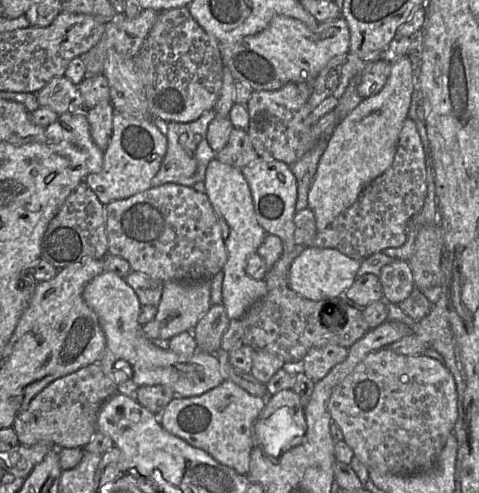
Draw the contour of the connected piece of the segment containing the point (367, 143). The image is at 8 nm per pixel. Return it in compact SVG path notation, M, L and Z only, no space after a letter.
M401 57L392 63L390 76L383 89L376 95L363 98L355 109L340 120L320 158L308 195L308 208L314 213L318 231L327 228L335 218L352 206L366 186L392 165L399 135L408 117L412 94L416 87L416 73L409 57Z

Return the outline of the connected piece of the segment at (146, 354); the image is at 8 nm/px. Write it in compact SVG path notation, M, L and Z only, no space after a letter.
M108 271L95 276L83 289L83 299L98 316L100 325L106 338L105 353L98 363L103 372L112 379L116 385L123 382L133 382L137 386L164 385L171 388L176 397L199 396L219 386L224 382L219 359L216 354L198 351L191 356L176 354L169 349L162 349L149 340L143 333L138 316L142 305L124 278Z

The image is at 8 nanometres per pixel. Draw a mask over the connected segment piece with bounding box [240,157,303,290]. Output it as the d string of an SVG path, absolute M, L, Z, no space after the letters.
M259 157L256 161L240 169L251 189L255 215L266 234L278 236L283 243L283 253L278 261L268 270L265 281L269 290L289 287L288 274L292 262L300 255L303 248L295 243L294 217L297 203L297 179L291 167L273 157Z

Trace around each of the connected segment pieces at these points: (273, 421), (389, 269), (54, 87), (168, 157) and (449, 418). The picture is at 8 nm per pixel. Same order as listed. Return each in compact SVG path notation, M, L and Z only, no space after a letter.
M292 389L281 390L266 398L266 405L253 428L254 447L259 446L269 457L278 458L286 451L299 445L306 431L307 423L299 395Z
M394 259L385 265L380 273L380 281L386 302L399 304L409 297L415 288L412 272L406 260Z
M65 76L54 78L36 93L41 107L49 108L58 116L68 112L85 111L79 87Z
M212 108L203 112L197 120L192 122L155 121L167 137L167 150L157 174L152 179L152 187L163 184L192 187L197 182L204 181L209 162L217 158L217 153L207 141L208 126L215 116L216 111Z
M383 347L370 353L361 361L343 381L337 384L330 396L328 410L332 420L343 433L343 440L348 444L356 456L368 469L375 469L390 474L416 474L430 470L437 462L438 457L446 444L447 438L453 433L458 418L458 397L453 375L447 367L438 360L420 355L398 354L389 347Z

